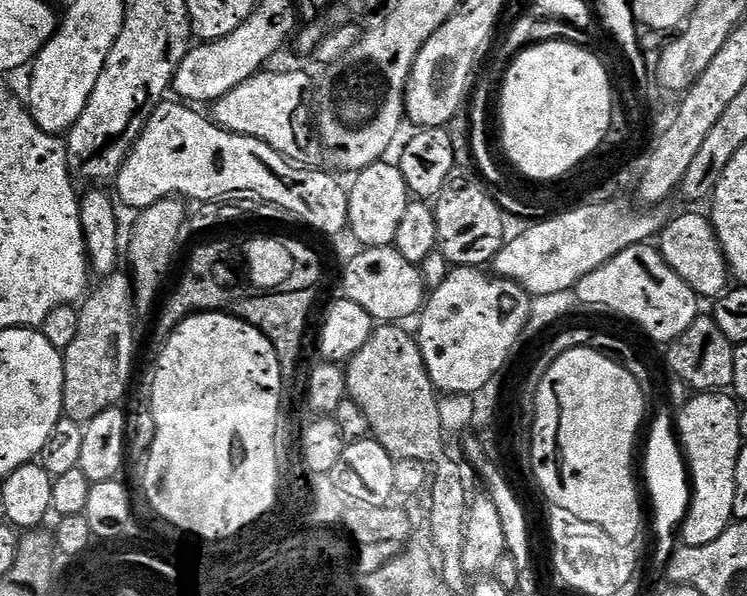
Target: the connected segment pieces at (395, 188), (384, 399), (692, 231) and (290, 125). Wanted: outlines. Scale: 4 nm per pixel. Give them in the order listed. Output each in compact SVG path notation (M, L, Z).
M381 162L366 166L355 173L356 180L347 189L348 193L348 226L354 239L364 248L386 248L396 243L398 225L402 222L402 214L406 214L406 206L410 203L408 183L402 174L399 163Z
M386 322L380 325L377 325L371 334L371 338L369 338L366 342L366 346L362 348L358 352L358 354L352 356L352 358L347 361L346 364L346 380L348 386L348 394L351 398L351 401L354 400L360 407L365 411L364 414L373 430L371 432L378 440L379 444L383 446L388 453L393 455L394 460L420 460L424 461L427 464L435 463L438 459L443 457L444 451L444 437L446 437L446 431L442 424L442 420L440 418L440 410L439 410L439 395L438 391L430 382L430 379L427 374L427 370L425 368L425 364L422 362L421 349L418 346L417 337L410 331L410 333L406 330L403 325L394 323L394 322Z
M690 212L682 214L673 221L670 220L658 236L658 251L664 261L670 265L687 284L693 288L697 295L717 299L728 287L730 269L721 250L720 241L711 221L704 215Z
M261 70L257 72L246 82L234 86L234 90L230 90L230 94L226 94L222 99L215 101L216 116L214 115L214 120L227 132L240 132L243 136L253 136L273 146L285 146L284 144L292 144L296 140L296 136L292 131L296 128L296 115L300 112L300 99L303 98L304 91L307 90L310 84L296 70L295 72L268 71Z

